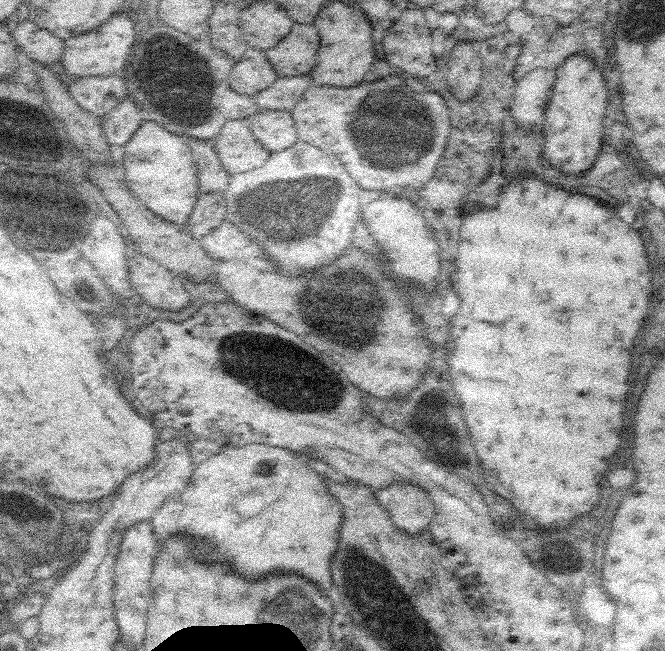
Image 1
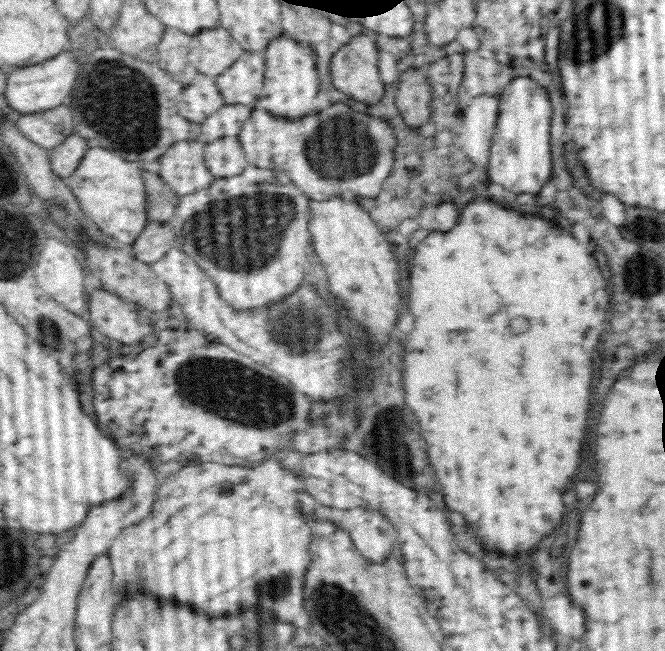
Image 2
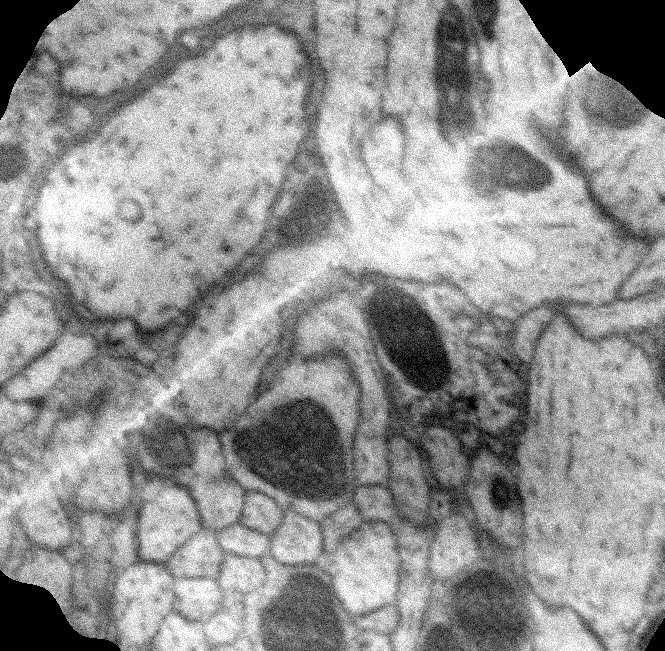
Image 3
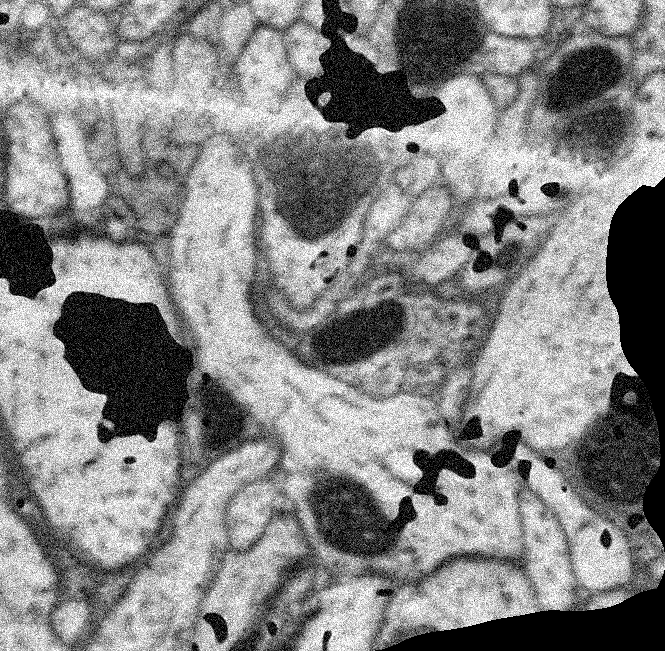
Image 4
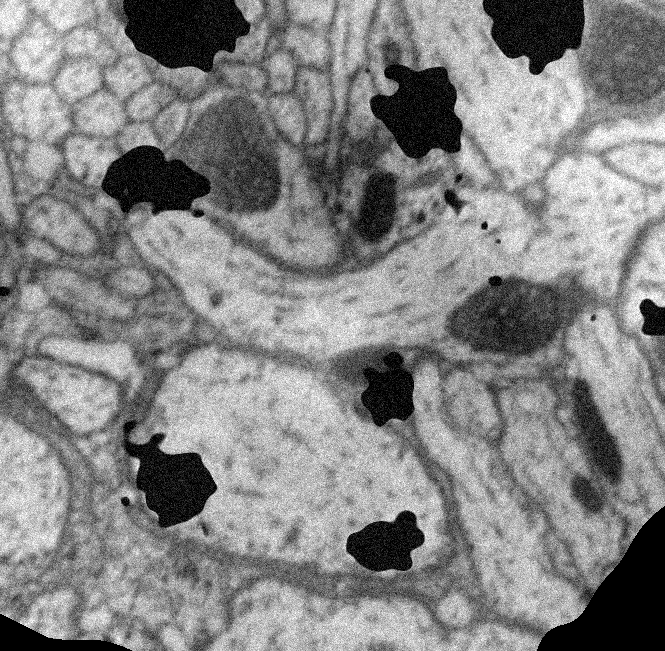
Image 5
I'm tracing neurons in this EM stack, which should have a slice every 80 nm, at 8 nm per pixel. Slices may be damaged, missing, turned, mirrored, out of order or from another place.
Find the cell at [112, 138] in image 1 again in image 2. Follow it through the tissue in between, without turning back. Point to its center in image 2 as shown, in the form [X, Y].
[62, 159]

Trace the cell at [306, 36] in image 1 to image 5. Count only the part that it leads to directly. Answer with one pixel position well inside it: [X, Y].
[102, 113]

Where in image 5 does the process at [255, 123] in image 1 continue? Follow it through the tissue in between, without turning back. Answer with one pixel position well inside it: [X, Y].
[171, 122]

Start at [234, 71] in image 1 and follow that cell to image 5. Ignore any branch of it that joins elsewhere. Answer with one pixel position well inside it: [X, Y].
[124, 77]

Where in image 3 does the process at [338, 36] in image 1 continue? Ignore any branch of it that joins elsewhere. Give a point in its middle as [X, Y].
[170, 521]

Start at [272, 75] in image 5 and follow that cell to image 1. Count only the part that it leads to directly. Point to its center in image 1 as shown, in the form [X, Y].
[208, 210]

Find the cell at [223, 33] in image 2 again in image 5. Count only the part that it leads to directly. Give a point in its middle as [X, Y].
[75, 81]

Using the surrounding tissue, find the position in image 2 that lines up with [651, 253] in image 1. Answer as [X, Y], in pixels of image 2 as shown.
[615, 268]

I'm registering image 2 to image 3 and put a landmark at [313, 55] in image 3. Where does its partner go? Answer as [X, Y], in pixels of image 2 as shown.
[476, 558]

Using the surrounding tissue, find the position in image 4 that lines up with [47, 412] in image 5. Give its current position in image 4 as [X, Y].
[19, 162]

